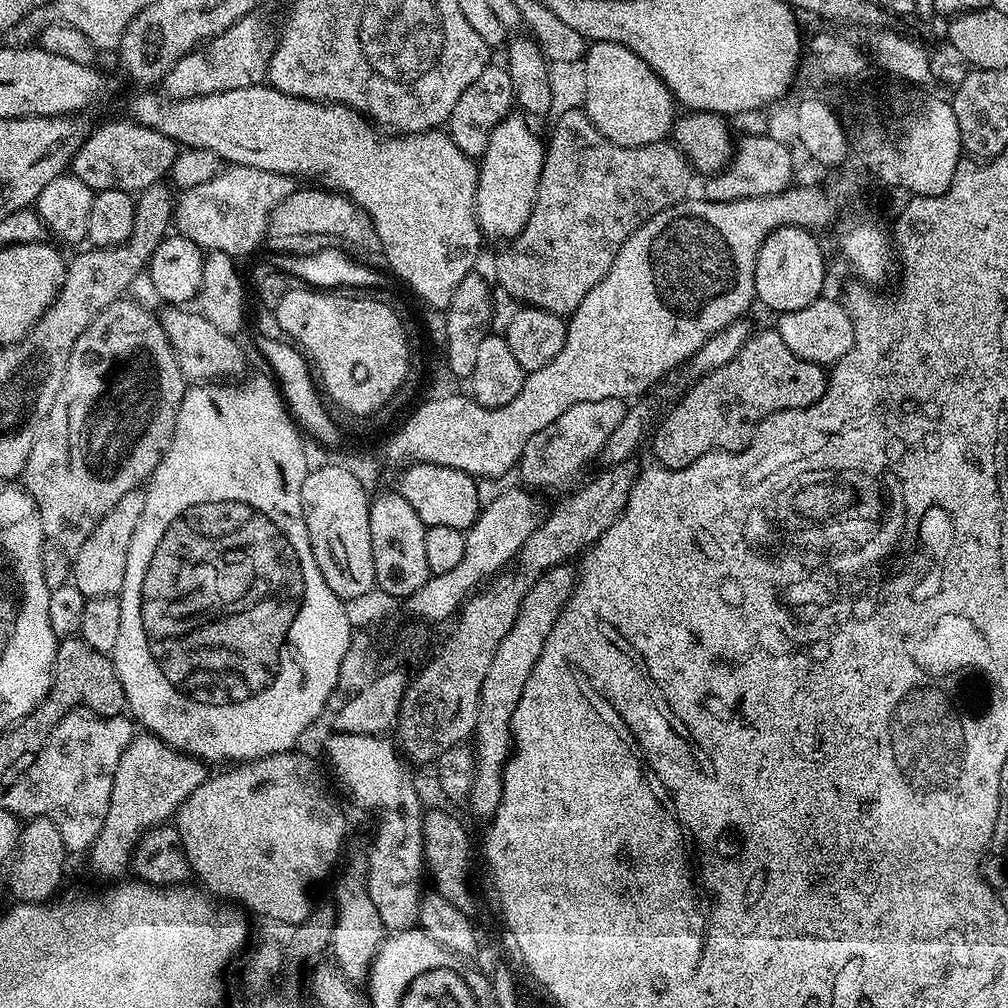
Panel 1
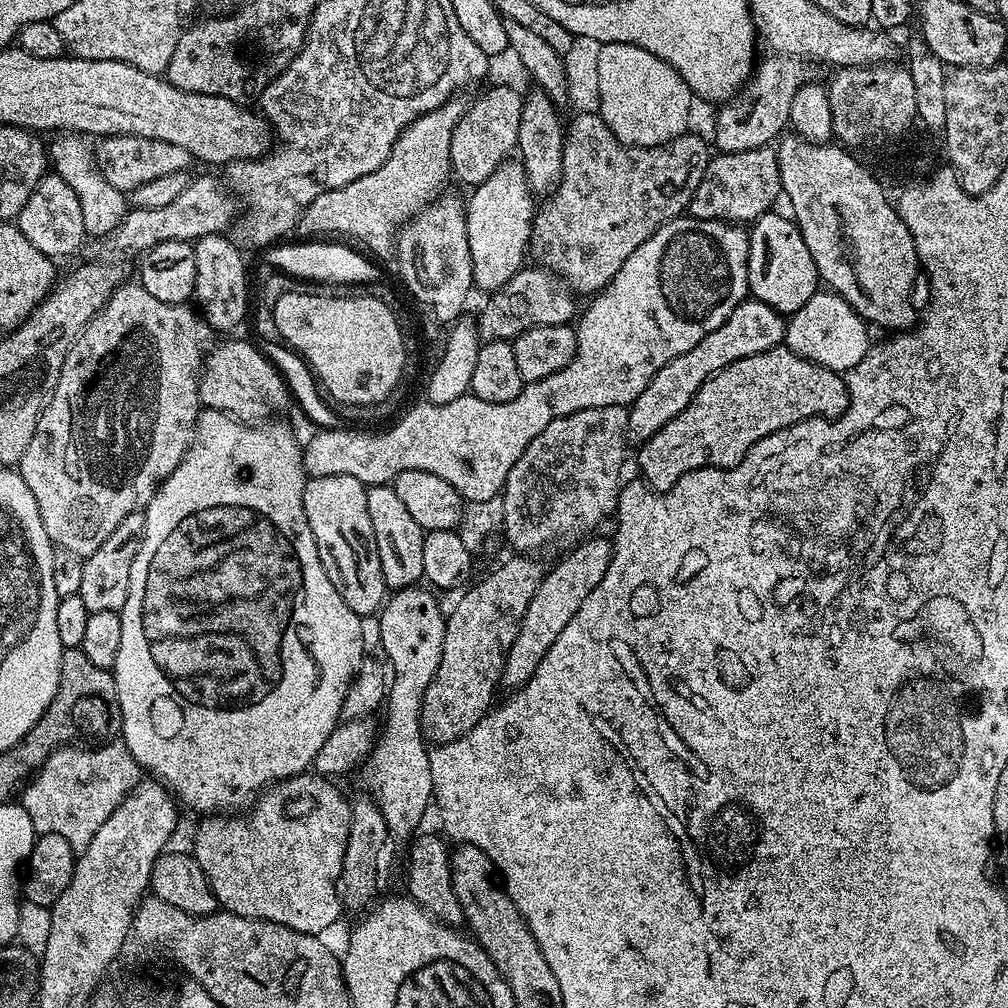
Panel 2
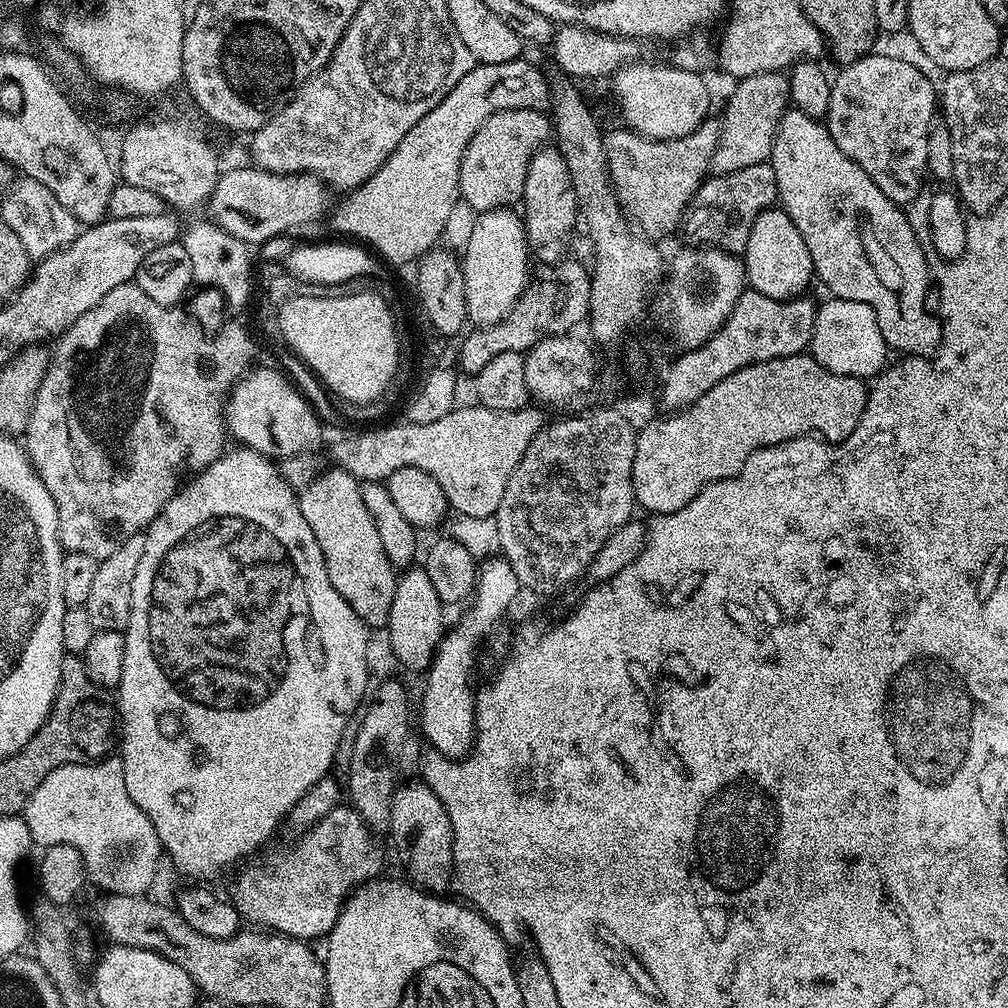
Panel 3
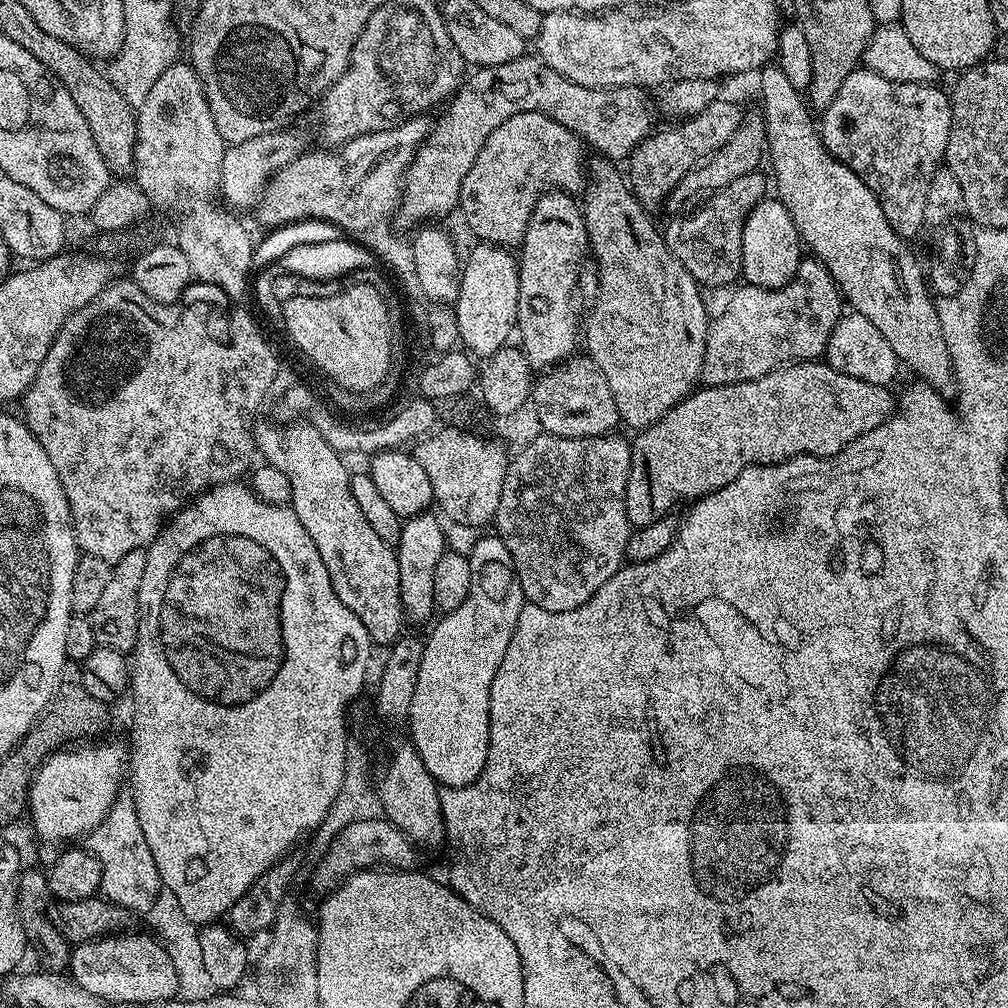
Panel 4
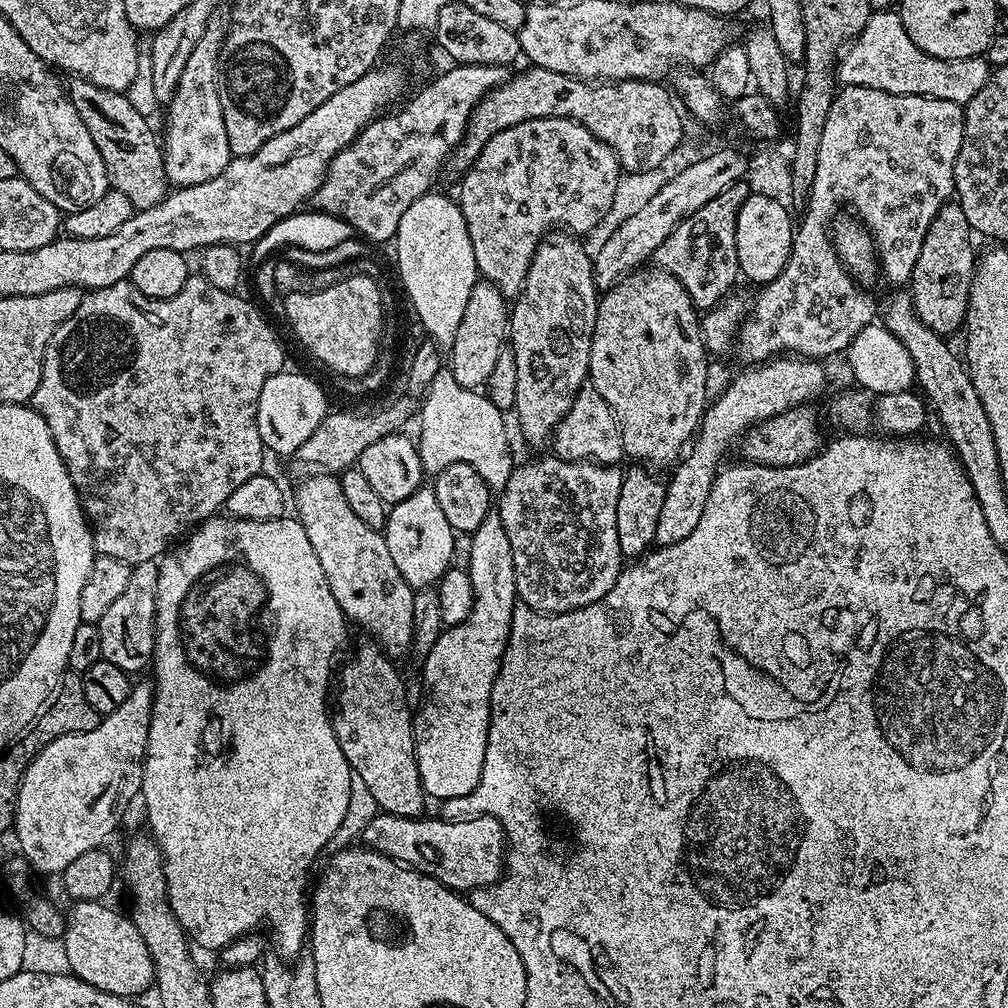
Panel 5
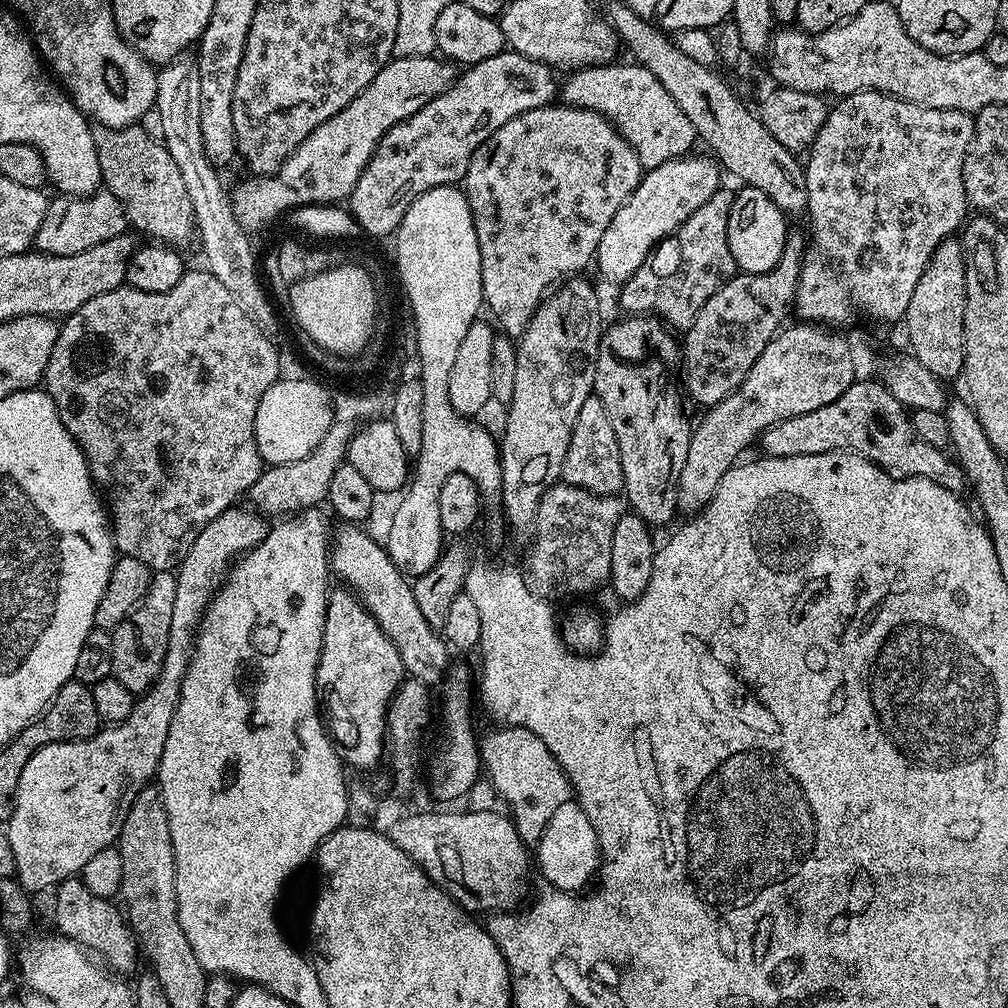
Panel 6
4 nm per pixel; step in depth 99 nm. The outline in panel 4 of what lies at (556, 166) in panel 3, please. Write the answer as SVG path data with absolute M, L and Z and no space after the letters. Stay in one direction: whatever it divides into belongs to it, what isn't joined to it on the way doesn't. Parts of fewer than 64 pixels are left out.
M559 190L545 192L538 198L526 226L524 241L518 246L518 314L516 328L520 332L519 347L523 348L528 365L533 370L551 370L564 363L577 351L582 336L582 320L576 317L580 268L586 263L590 252L588 231L584 225L584 214L579 203L571 195Z

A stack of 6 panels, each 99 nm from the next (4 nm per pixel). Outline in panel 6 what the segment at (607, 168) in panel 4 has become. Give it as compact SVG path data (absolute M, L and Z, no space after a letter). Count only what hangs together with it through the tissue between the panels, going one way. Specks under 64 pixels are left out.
M629 315L628 320L622 320L614 325L612 329L605 331L600 338L600 349L598 350L598 362L596 363L596 373L594 374L594 382L596 387L594 395L606 406L606 414L610 414L610 426L614 426L614 438L618 438L618 454L622 462L622 478L624 486L623 495L628 495L626 504L631 511L649 524L649 526L657 526L656 524L668 524L672 520L672 515L677 515L676 506L676 487L678 486L678 474L682 474L682 466L686 462L686 450L690 450L690 438L692 437L693 425L688 424L688 420L684 417L684 408L680 405L680 396L676 393L678 390L678 380L672 371L677 371L678 365L681 363L681 345L678 340L671 336L669 329L665 327L659 319L653 318L651 315Z

